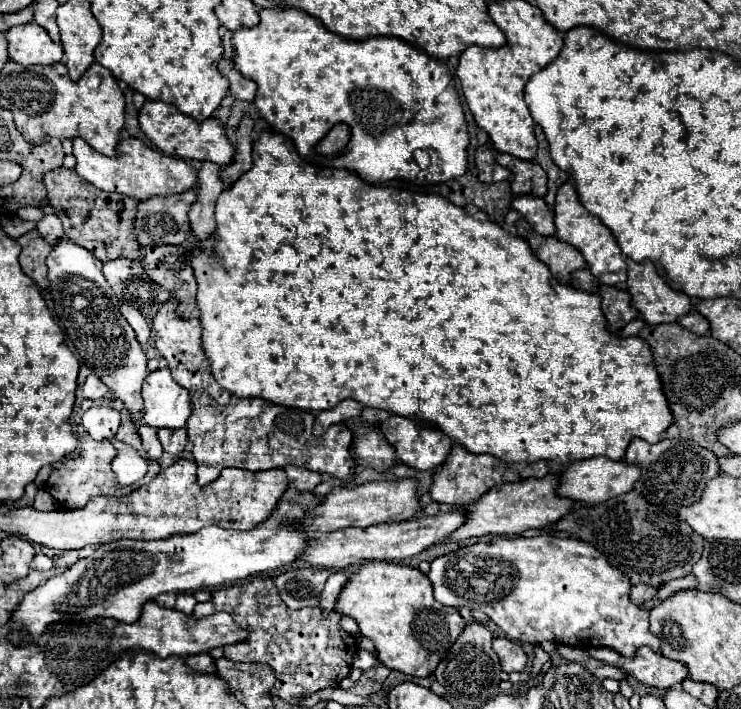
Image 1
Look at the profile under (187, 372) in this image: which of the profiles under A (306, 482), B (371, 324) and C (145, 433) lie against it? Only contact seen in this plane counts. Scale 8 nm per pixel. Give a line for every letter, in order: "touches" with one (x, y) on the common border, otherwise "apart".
A: touches (304, 467)
B: touches (208, 361)
C: apart

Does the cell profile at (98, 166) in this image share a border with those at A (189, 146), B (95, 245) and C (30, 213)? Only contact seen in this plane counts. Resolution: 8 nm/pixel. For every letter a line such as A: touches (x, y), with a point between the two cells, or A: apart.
A: touches (167, 154)
B: touches (102, 189)
C: apart

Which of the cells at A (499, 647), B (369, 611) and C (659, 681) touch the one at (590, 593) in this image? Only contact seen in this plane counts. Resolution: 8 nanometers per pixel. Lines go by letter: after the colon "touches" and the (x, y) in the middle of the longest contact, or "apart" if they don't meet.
A: touches (513, 639)
B: touches (435, 598)
C: touches (624, 655)

